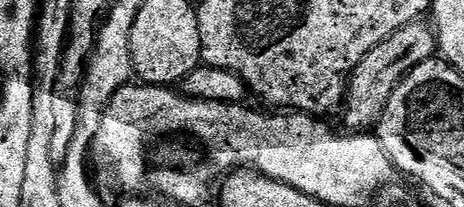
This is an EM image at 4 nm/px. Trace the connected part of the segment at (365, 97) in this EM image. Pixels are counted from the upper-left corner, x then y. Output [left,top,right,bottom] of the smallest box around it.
[342,23,438,134]

